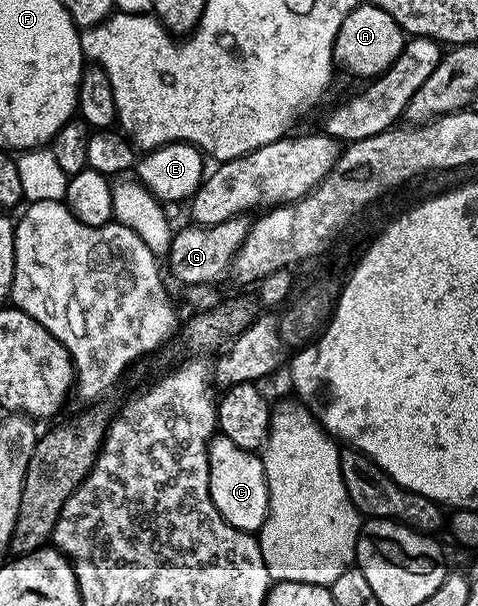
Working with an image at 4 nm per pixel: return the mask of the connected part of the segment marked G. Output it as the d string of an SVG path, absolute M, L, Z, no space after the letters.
M243 215L224 219L224 223L215 225L187 224L187 229L178 229L170 244L168 262L174 277L189 287L210 287L222 276L231 272L234 256L240 251L251 227L251 218Z

